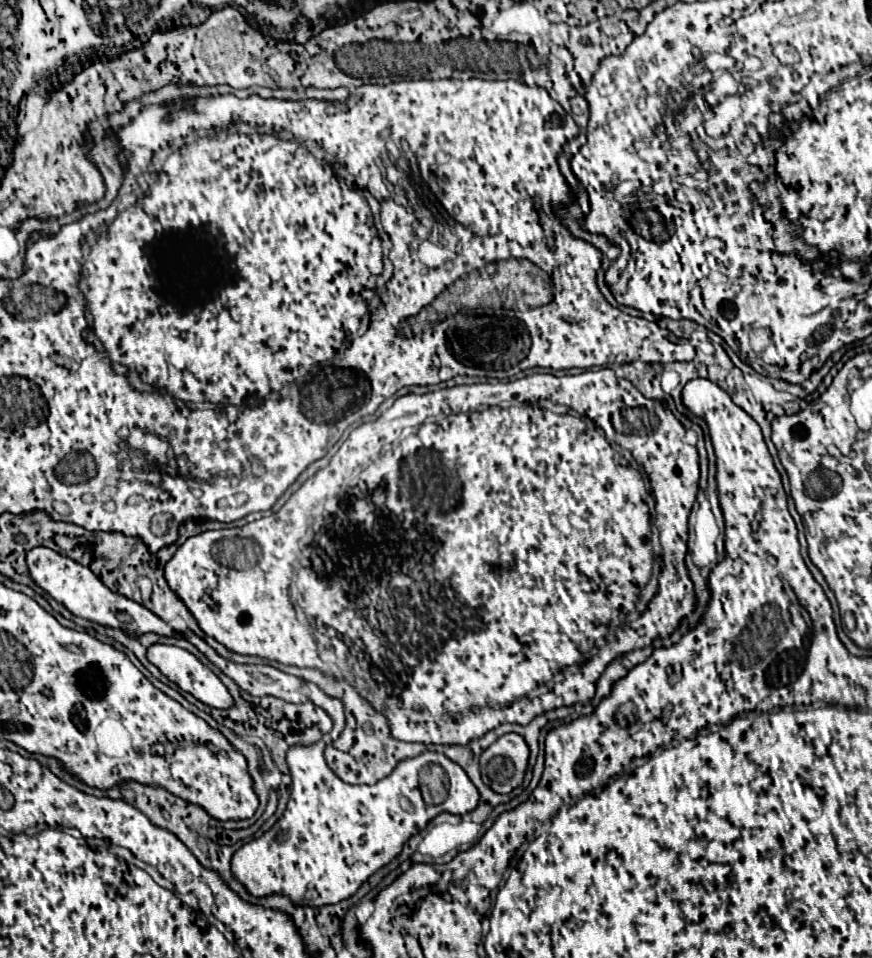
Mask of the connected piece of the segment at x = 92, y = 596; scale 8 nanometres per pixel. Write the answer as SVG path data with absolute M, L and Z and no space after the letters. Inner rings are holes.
M37 546L37 548L29 550L27 566L29 566L29 574L37 582L37 586L47 590L57 602L65 604L65 608L69 608L75 616L81 616L85 620L91 620L91 622L97 622L103 626L123 628L129 634L155 632L161 636L175 636L175 630L167 622L163 622L159 616L155 616L151 610L147 610L143 604L139 604L123 594L111 592L89 568L81 566L79 562L75 562L51 548Z

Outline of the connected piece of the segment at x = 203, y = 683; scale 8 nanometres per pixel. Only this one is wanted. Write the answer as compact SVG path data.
M151 644L147 648L147 660L151 664L155 664L171 682L175 682L181 690L193 694L197 700L201 700L203 704L211 706L211 708L231 708L235 706L235 698L229 694L227 686L203 664L199 662L197 656L193 656L191 652L179 648L179 646L171 646L171 644Z

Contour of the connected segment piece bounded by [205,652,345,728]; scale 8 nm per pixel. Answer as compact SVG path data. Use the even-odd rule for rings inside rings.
M209 652L209 654L205 654L205 656L207 656L217 668L221 668L223 674L227 674L229 678L233 678L233 680L239 684L239 688L243 688L243 690L249 692L251 696L267 696L267 694L271 694L271 696L279 696L279 698L294 704L311 700L313 704L317 704L317 706L321 706L321 708L327 710L327 714L333 718L333 728L341 728L341 722L345 720L345 704L343 704L343 700L325 694L325 692L323 692L317 684L313 684L313 682L305 682L303 678L285 674L285 672L273 668L273 666L263 666L263 664L259 664L259 666L253 666L253 664L235 664L235 662L231 662L231 660L219 656L217 652Z

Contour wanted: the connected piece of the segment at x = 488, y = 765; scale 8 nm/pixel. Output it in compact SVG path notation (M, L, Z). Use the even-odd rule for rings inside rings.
M509 732L481 754L483 782L499 794L509 794L523 782L529 746L523 736Z

